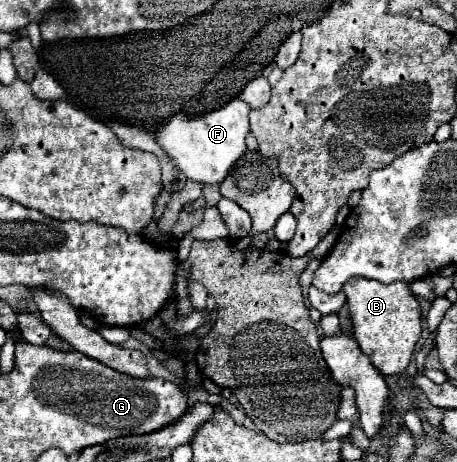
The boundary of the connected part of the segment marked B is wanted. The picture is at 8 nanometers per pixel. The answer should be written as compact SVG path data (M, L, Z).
M354 277L342 289L350 307L350 319L354 337L360 349L372 359L382 375L400 375L406 371L414 345L422 333L422 313L418 299L408 291L408 283L398 281L392 285L380 285L378 281Z

